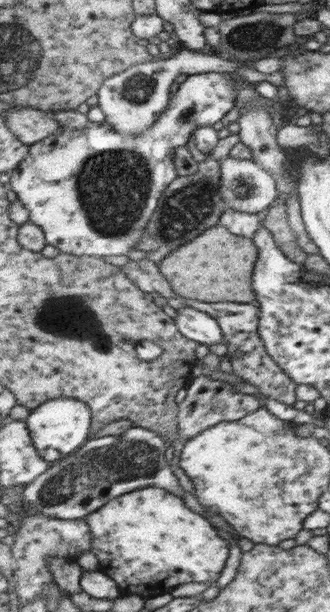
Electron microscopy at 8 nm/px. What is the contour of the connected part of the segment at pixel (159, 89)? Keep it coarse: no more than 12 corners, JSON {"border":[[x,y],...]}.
{"border":[[184,48],[110,76],[97,105],[121,133],[152,128],[180,74],[246,61]]}

